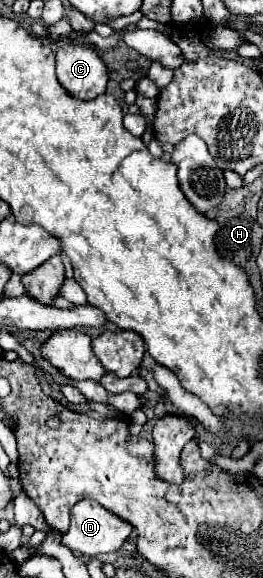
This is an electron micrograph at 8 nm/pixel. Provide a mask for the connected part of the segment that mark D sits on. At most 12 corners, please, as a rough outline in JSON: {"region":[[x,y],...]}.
{"region":[[84,499],[62,543],[74,553],[118,551],[132,525]]}

